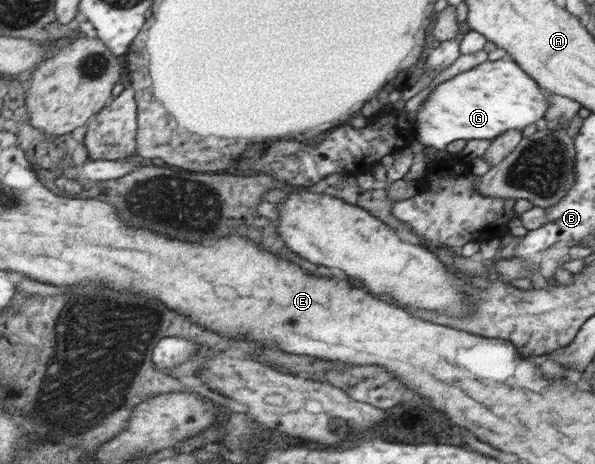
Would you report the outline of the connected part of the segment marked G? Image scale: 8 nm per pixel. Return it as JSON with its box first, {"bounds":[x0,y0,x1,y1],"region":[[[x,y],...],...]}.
{"bounds":[411,57,547,153],"region":[[[509,57],[495,61],[485,60],[433,88],[433,91],[427,95],[427,101],[420,105],[418,111],[415,112],[415,120],[411,120],[413,129],[415,129],[413,137],[424,146],[434,147],[443,153],[445,145],[451,143],[451,141],[457,141],[457,139],[492,140],[500,137],[503,131],[510,129],[521,131],[523,127],[533,125],[539,119],[539,115],[543,115],[547,111],[547,99],[535,83],[536,81],[529,79],[515,65],[515,61],[509,59]]]}

